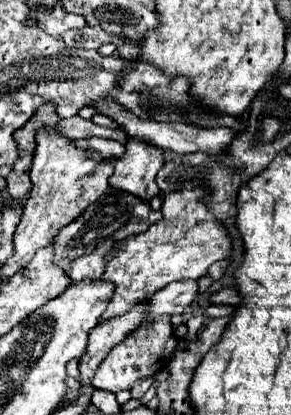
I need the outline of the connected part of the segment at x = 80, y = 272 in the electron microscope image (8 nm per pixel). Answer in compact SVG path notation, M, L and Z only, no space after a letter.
M108 186L108 192L98 198L98 202L88 206L74 222L66 224L58 232L58 236L54 238L54 262L62 266L74 282L78 282L80 278L100 278L106 268L108 252L114 250L116 240L124 240L126 236L144 232L158 218L162 218L162 212L152 210L150 202L140 202L140 198L134 198L134 194L124 194L122 190L114 190L112 186Z

